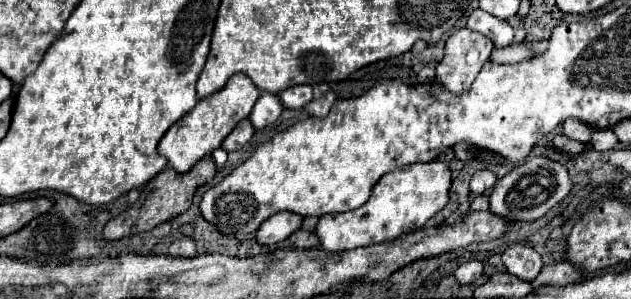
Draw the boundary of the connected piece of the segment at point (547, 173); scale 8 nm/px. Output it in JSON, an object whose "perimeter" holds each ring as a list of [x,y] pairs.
{"perimeter":[[[529,158],[519,168],[513,168],[507,176],[497,180],[491,196],[489,196],[489,210],[497,216],[505,216],[513,222],[533,222],[551,210],[557,202],[561,202],[571,190],[571,178],[567,168],[559,162],[549,158]]]}

